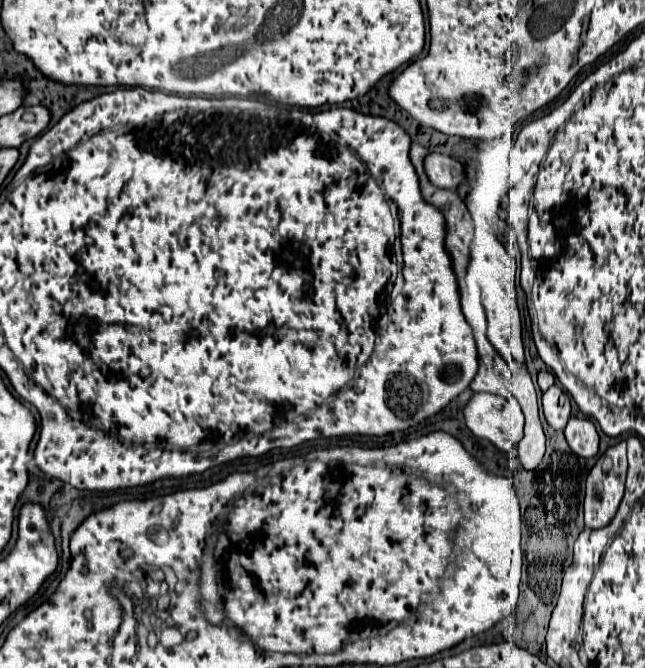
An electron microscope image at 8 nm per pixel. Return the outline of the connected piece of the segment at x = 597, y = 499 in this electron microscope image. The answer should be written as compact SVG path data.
M626 442L610 446L586 478L584 520L588 528L606 526L618 510L626 480Z

